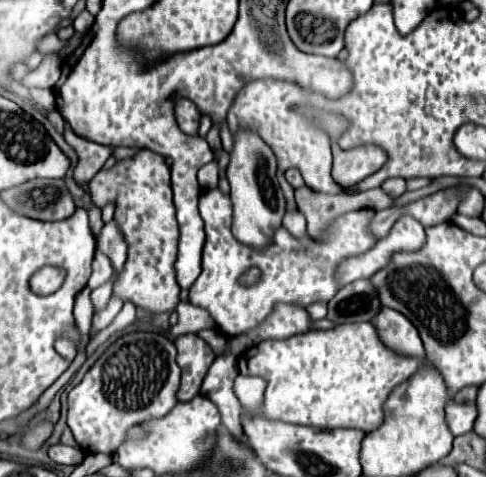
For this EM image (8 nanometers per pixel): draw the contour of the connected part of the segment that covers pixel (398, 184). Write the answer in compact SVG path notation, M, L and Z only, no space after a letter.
M387 179L381 187L383 187L387 193L399 197L399 195L403 195L403 191L405 191L405 179Z

